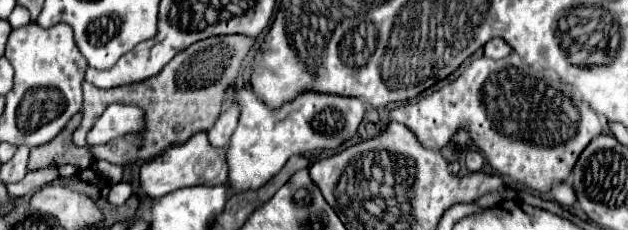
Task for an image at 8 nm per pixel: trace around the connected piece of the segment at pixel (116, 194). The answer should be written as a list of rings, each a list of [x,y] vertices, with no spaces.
[[[123,181],[123,183],[117,183],[111,187],[111,193],[109,193],[109,203],[111,205],[123,205],[133,193],[133,185]]]

